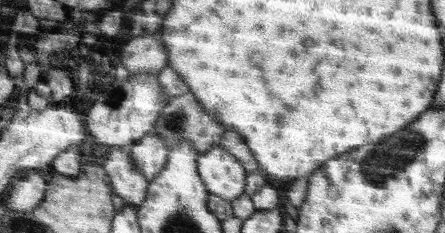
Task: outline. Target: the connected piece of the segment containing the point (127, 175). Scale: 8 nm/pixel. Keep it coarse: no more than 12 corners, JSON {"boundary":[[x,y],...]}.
{"boundary":[[109,146],[104,169],[124,203],[141,205],[148,183],[130,147]]}

